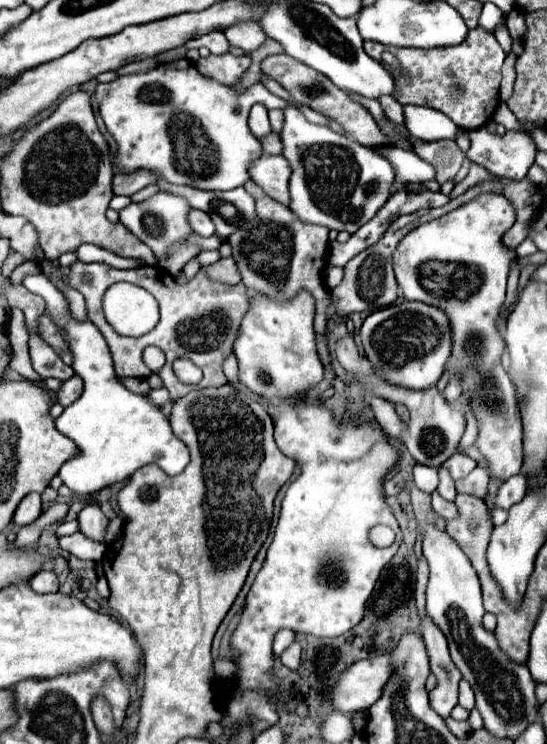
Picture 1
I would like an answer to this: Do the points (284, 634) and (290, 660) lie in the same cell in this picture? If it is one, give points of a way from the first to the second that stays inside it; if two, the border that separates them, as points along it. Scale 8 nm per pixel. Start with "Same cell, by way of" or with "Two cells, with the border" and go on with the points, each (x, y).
Two cells, with the border (280, 657), (298, 639)

